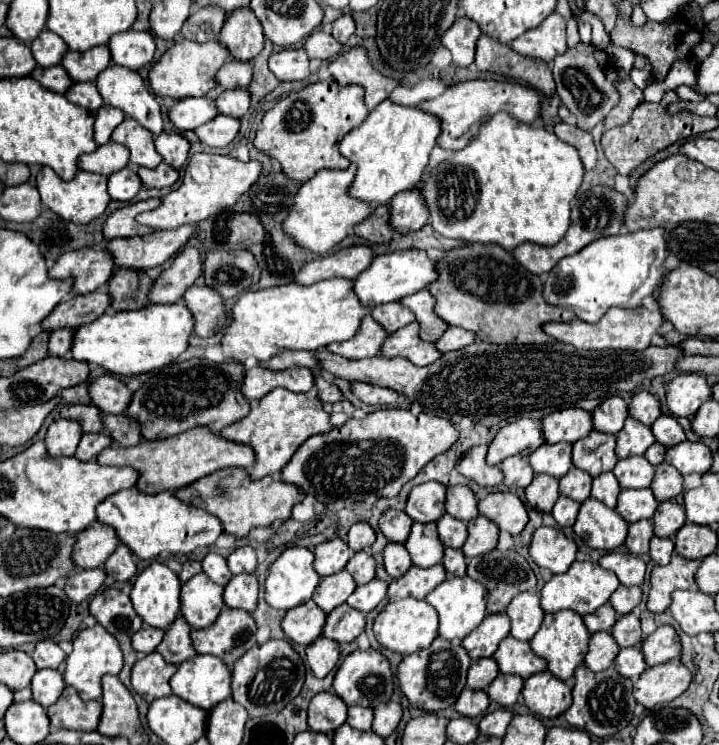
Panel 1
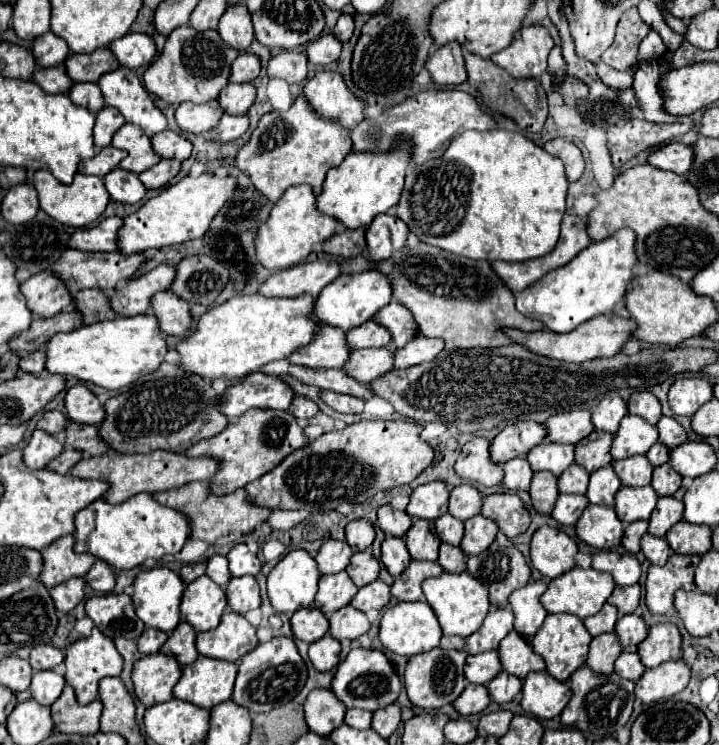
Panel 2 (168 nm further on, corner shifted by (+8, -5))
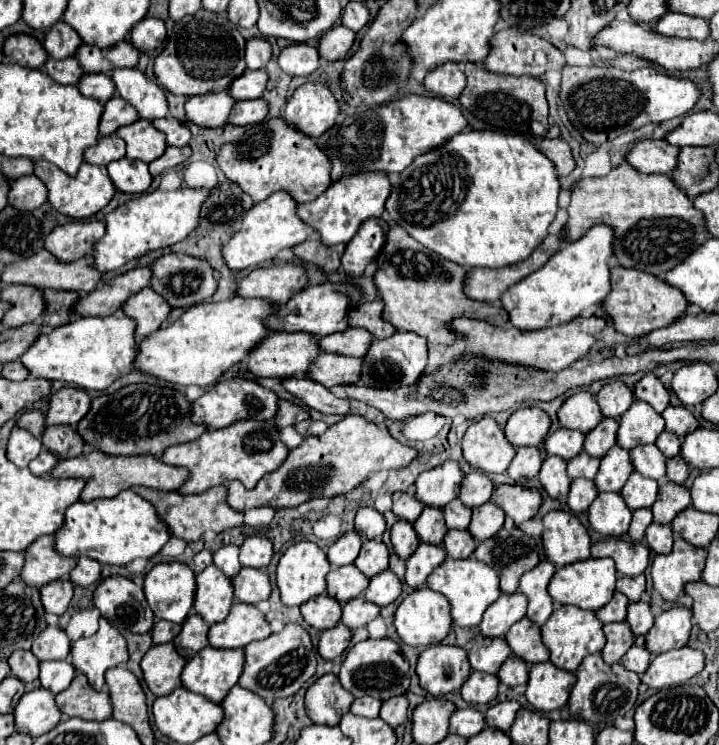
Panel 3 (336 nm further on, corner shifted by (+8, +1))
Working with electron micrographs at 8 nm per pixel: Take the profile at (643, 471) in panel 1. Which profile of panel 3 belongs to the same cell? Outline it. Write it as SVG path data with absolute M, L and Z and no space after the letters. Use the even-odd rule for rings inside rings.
M641 445L629 451L633 469L649 479L661 479L665 475L667 457L655 445Z

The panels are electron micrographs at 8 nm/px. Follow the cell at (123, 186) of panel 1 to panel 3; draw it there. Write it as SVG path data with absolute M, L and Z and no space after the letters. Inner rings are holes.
M123 157L107 165L107 171L115 189L129 195L141 195L151 185L151 175L147 171L147 163L143 161L129 161Z

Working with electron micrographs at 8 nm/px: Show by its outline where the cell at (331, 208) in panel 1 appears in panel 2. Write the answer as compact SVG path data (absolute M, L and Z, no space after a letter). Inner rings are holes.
M295 185L283 193L283 197L273 205L269 219L259 227L253 243L257 261L267 269L291 267L307 259L307 255L335 235L337 229L339 223L335 223L335 219L327 219L327 215L319 215L319 211L315 211L315 195L311 187Z

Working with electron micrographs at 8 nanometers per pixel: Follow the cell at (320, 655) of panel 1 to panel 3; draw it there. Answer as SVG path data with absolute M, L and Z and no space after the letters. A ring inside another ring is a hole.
M339 623L333 629L321 633L319 647L317 647L319 655L323 659L335 659L343 655L343 651L349 647L349 641L351 641L351 631L343 623Z

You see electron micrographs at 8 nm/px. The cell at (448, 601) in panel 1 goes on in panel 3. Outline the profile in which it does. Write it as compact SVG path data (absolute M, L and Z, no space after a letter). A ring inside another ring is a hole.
M447 557L443 561L443 565L439 565L429 577L427 577L427 587L445 595L445 599L449 601L451 605L451 619L453 619L453 625L455 627L477 627L479 621L481 621L481 615L483 611L501 597L501 591L499 591L499 577L497 573L477 561L475 557L469 557L469 559L451 559Z

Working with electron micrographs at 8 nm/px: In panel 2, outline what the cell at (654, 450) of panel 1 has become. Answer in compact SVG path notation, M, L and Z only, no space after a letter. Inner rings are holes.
M657 441L657 443L647 451L647 459L649 459L655 467L667 463L667 461L669 461L669 447Z

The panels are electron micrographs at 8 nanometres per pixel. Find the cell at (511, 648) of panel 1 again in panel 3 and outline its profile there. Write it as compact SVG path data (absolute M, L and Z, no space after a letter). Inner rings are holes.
M525 617L511 625L511 629L505 635L505 641L509 643L511 651L529 665L549 661L549 651L541 641L539 627Z

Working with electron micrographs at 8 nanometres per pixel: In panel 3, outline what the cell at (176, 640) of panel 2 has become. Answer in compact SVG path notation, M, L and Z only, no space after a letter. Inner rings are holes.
M197 613L189 615L187 621L181 625L181 633L173 639L179 655L189 659L191 655L197 655L203 647L207 647L207 629L209 625Z

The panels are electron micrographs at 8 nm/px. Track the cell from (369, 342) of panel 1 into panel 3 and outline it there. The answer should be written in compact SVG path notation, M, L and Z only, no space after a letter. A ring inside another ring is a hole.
M273 333L251 351L247 357L247 367L257 377L303 377L319 353L323 353L323 349L319 349L319 337L311 337L311 333Z

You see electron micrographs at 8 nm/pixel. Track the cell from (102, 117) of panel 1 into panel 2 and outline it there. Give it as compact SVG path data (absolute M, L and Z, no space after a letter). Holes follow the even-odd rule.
M103 107L97 115L97 123L95 123L95 145L101 149L101 147L107 147L111 145L111 139L115 135L115 131L119 127L125 125L125 119L123 115L115 109L115 107Z

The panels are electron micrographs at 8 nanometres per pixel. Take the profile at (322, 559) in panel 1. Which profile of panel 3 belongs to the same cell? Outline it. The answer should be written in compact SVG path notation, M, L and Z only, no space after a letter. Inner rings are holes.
M355 531L343 533L327 551L327 559L331 563L331 567L343 567L349 565L357 559L361 549L361 537Z

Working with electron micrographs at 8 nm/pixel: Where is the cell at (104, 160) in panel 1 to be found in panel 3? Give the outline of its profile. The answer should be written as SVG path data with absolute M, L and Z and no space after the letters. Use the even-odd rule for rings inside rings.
M117 135L101 137L95 147L89 147L85 151L85 161L91 165L101 165L101 167L105 167L111 161L117 161L121 157L125 157L125 141L119 139Z

